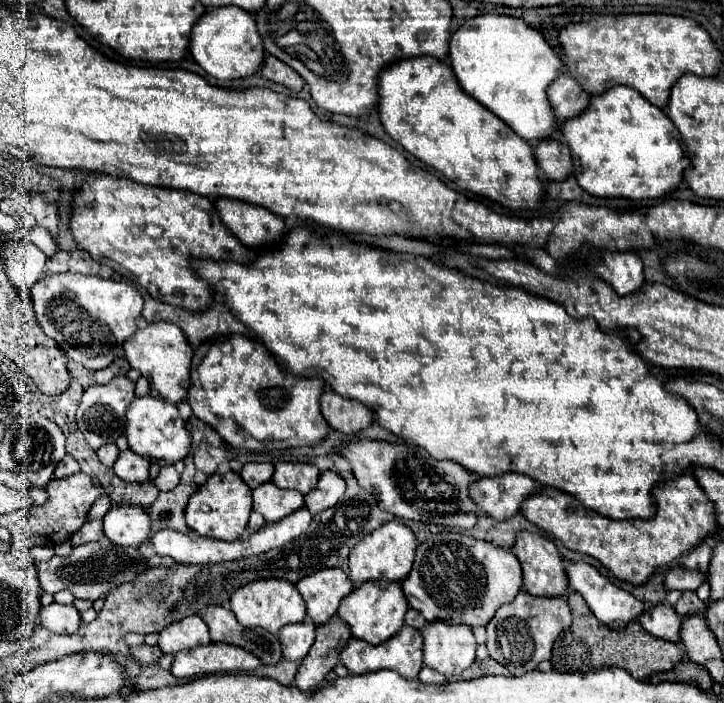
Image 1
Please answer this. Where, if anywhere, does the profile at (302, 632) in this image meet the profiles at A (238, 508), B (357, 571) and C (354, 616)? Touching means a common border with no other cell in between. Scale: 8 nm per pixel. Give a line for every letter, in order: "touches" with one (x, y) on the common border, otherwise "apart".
A: apart
B: apart
C: apart

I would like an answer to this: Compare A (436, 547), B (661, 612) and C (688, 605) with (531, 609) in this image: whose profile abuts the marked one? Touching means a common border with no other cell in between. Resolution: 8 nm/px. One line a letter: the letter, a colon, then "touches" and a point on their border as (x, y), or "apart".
A: touches (502, 606)
B: apart
C: apart

